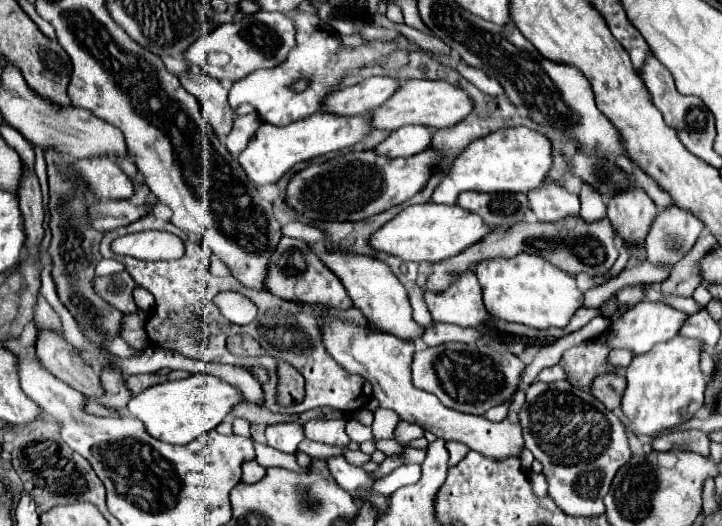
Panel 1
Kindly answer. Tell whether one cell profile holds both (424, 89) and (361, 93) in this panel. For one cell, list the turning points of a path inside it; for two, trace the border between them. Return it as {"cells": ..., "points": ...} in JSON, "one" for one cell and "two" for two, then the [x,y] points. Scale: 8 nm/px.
{"cells":"two","points":[[371,114],[382,107],[387,100],[390,100],[391,96],[394,96],[395,92],[398,92],[399,88],[402,87],[403,82]]}

